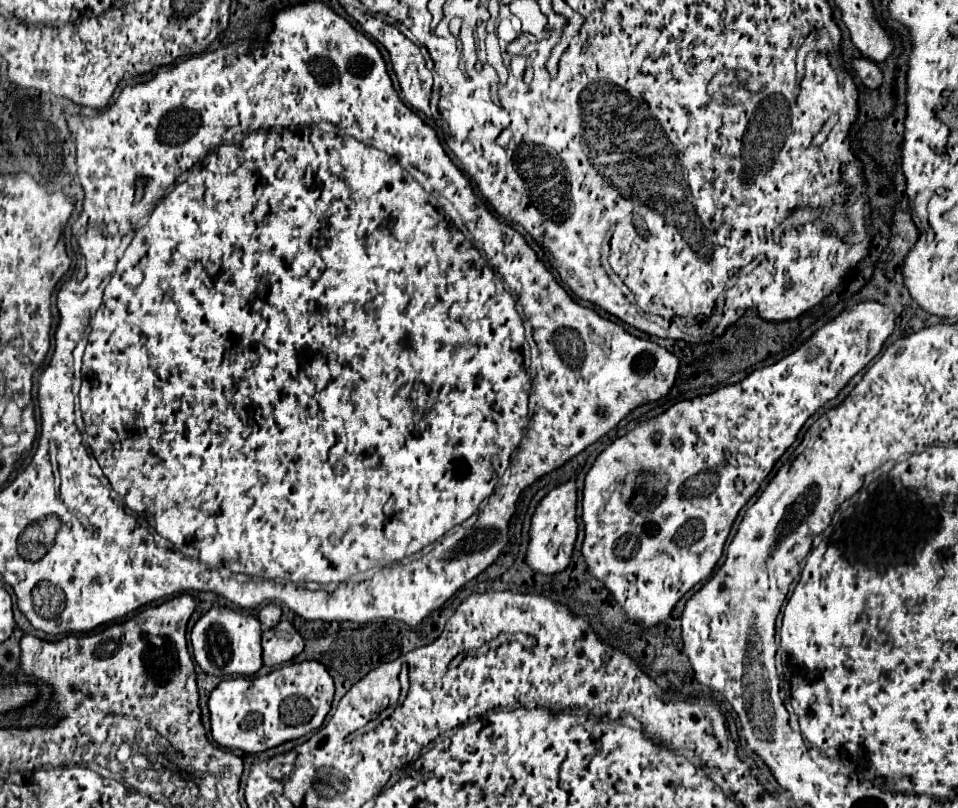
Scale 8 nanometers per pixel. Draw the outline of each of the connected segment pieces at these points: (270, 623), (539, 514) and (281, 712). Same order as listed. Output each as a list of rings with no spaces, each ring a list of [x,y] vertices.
[[[268,604],[260,610],[258,614],[258,620],[262,622],[262,628],[268,630],[268,628],[274,628],[278,622],[280,622],[280,608],[276,604]]]
[[[572,482],[560,484],[552,492],[544,496],[544,500],[538,504],[532,526],[530,526],[530,546],[526,554],[526,562],[532,566],[534,572],[540,574],[558,574],[568,568],[574,542],[578,536],[578,522],[576,522],[576,488]]]
[[[316,660],[300,662],[300,664],[286,664],[266,676],[258,676],[252,680],[250,678],[228,678],[218,684],[218,688],[212,692],[212,696],[208,700],[212,736],[222,748],[230,748],[230,750],[238,748],[248,754],[264,752],[282,742],[288,742],[288,740],[294,740],[308,732],[318,730],[322,726],[326,714],[330,712],[332,698],[334,698],[334,682],[332,682],[328,670]]]

